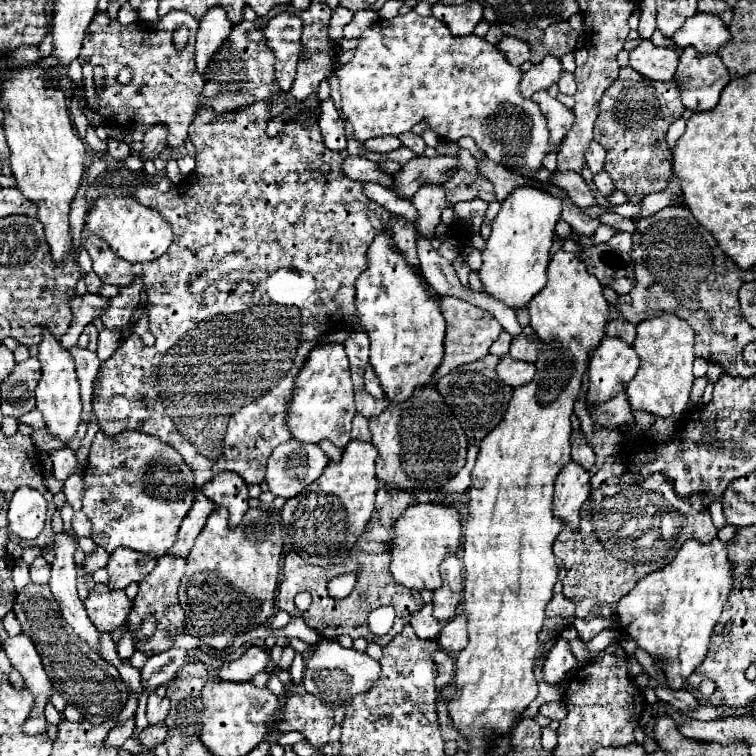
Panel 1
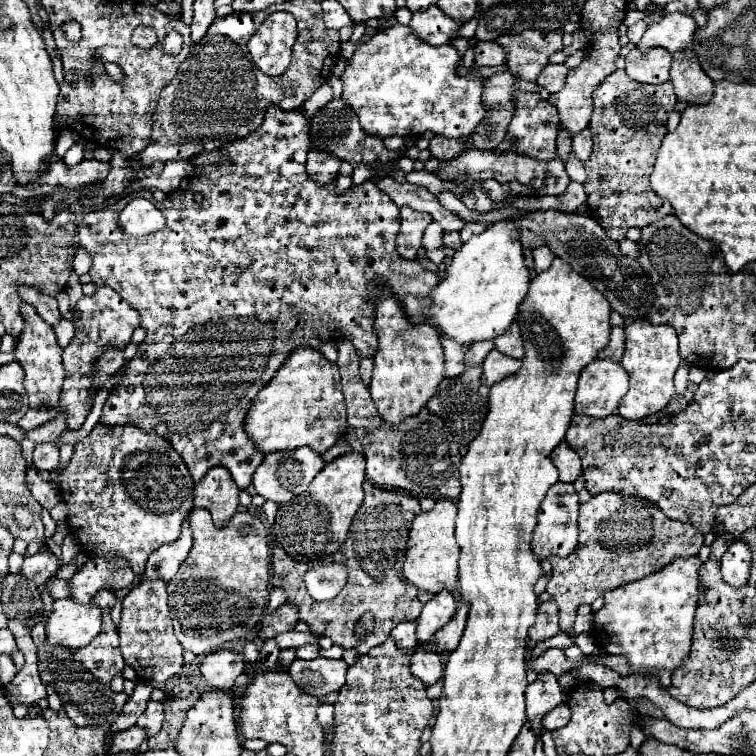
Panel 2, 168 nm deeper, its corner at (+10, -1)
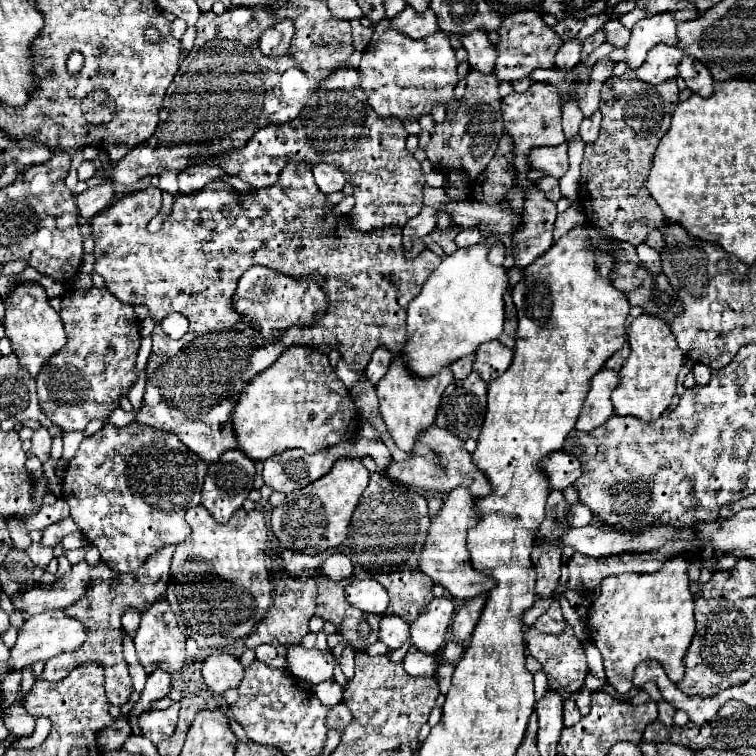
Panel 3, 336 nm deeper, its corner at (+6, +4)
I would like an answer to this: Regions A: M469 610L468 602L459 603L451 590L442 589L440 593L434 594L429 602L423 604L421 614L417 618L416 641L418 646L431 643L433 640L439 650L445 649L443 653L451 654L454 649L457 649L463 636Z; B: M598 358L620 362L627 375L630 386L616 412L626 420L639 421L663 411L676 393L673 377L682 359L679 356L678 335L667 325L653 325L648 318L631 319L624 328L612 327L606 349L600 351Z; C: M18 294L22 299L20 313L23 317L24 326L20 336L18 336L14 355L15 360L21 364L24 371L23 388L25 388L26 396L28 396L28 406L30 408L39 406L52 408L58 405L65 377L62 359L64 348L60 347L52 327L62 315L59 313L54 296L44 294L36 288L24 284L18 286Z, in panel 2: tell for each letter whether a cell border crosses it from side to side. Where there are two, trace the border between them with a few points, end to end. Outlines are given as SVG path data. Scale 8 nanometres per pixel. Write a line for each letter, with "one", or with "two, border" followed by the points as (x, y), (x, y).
A: two, border (459, 603), (452, 617), (433, 636), (433, 640)
B: two, border (624, 328), (624, 350), (620, 361)
C: two, border (22, 302), (29, 302), (38, 314), (52, 325)

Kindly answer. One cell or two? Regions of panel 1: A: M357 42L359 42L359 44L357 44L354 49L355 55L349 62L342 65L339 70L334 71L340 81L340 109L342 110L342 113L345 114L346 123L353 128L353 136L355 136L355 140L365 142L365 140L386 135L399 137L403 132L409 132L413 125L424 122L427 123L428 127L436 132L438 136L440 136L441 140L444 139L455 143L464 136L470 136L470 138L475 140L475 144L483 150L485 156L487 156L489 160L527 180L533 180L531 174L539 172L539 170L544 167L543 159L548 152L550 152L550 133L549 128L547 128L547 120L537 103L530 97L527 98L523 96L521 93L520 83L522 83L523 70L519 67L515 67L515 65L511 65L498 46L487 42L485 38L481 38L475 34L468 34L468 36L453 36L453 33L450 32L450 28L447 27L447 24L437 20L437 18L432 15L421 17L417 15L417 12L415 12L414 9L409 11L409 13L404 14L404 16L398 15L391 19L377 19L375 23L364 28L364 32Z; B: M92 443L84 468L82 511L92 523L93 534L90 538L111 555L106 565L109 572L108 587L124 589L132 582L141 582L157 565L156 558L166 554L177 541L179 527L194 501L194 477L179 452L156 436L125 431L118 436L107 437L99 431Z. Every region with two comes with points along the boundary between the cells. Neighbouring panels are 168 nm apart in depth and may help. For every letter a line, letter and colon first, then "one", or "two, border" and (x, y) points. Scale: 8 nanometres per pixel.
A: one
B: two, border (111, 554), (117, 547), (125, 546), (145, 551), (155, 559)

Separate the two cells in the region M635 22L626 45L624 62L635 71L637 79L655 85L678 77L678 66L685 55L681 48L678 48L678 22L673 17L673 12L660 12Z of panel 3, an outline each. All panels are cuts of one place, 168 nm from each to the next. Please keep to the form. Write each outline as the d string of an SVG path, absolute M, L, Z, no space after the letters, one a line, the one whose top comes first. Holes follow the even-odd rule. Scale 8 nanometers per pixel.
M660 12L635 22L635 26L631 29L631 38L626 45L624 59L629 68L635 70L641 67L649 50L657 44L678 46L678 22L673 17L673 12Z
M657 44L649 50L645 62L635 69L637 79L646 84L661 84L667 80L678 77L678 66L684 53L678 46Z

